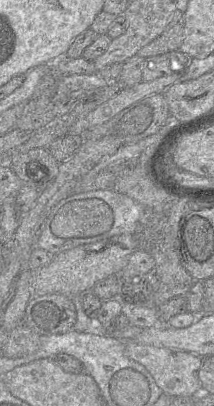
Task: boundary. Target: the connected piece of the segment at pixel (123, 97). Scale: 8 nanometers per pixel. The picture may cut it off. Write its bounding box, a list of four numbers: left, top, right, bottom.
[103,75,181,116]

